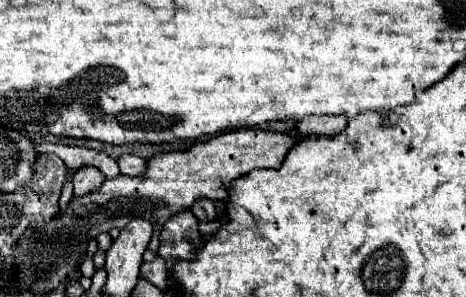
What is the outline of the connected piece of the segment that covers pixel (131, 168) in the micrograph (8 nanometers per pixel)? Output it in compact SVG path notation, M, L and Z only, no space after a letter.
M121 154L117 162L119 162L121 174L127 174L127 176L135 176L145 170L145 160L135 154Z

